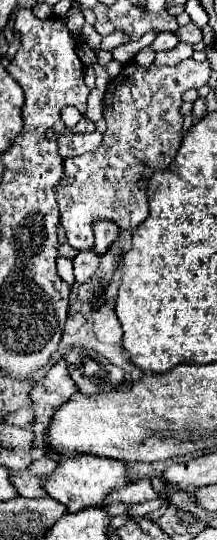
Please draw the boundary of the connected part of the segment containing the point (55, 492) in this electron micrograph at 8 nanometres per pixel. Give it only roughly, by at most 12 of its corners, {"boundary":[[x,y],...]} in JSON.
{"boundary":[[60,459],[40,481],[66,513],[102,505],[128,483],[126,463]]}

